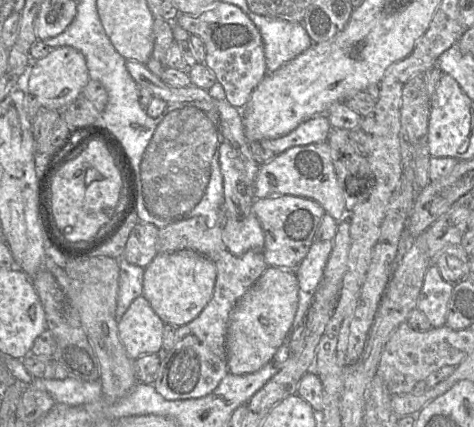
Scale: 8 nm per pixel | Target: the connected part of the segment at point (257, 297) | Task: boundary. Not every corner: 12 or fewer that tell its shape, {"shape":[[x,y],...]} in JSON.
{"shape":[[268,266],[228,323],[229,373],[267,364],[298,306],[293,270]]}

